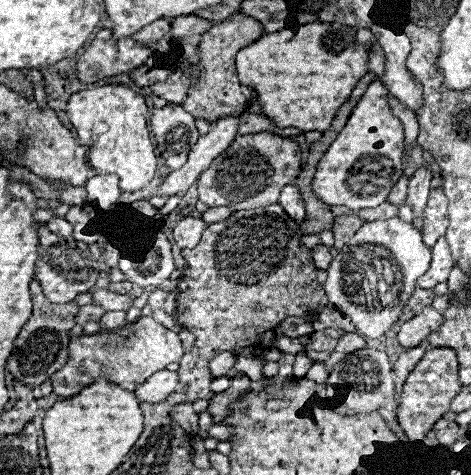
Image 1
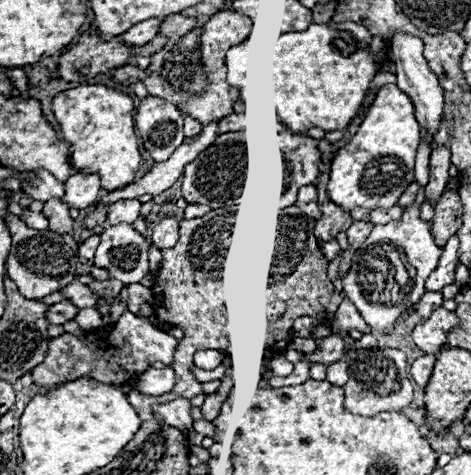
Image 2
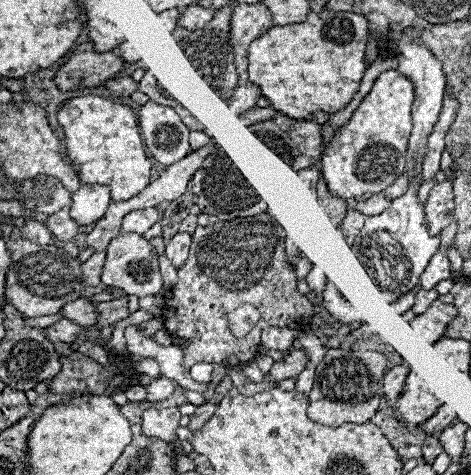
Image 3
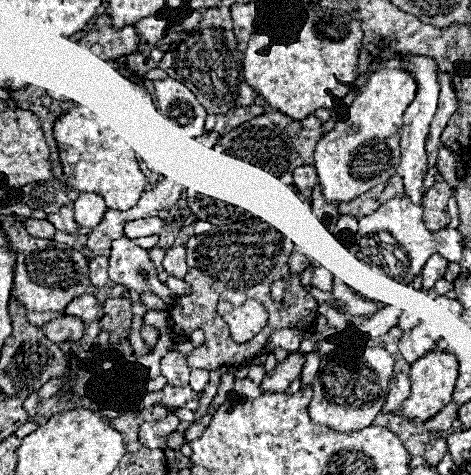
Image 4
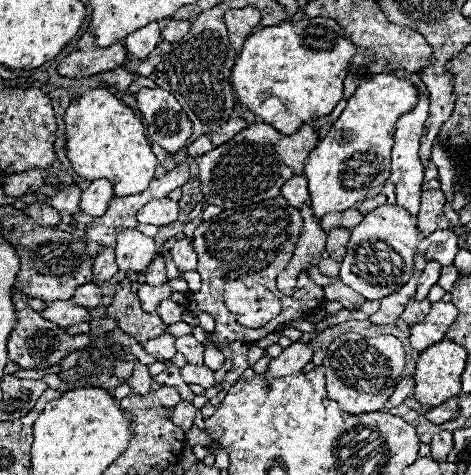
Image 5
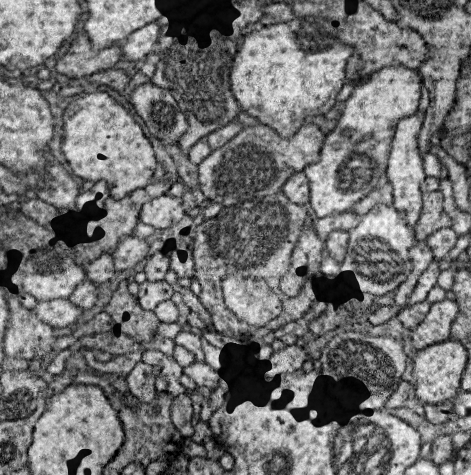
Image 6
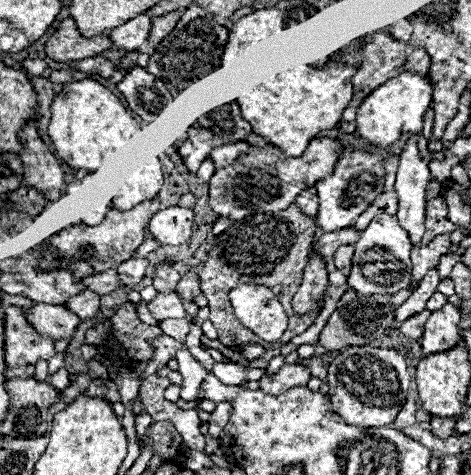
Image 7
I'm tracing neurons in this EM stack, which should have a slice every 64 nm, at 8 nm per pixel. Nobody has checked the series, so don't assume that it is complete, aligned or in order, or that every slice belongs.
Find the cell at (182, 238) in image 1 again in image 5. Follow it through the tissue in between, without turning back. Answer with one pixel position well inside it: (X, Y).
(183, 254)

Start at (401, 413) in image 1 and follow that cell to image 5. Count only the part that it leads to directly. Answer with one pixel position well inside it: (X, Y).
(439, 375)

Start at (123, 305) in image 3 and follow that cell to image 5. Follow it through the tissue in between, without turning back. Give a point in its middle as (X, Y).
(126, 310)

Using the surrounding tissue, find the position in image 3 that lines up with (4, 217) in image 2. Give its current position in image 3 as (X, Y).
(10, 234)

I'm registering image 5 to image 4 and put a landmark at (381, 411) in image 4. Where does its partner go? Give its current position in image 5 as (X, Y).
(391, 398)

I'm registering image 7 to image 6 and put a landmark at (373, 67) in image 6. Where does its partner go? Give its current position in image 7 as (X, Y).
(381, 81)

